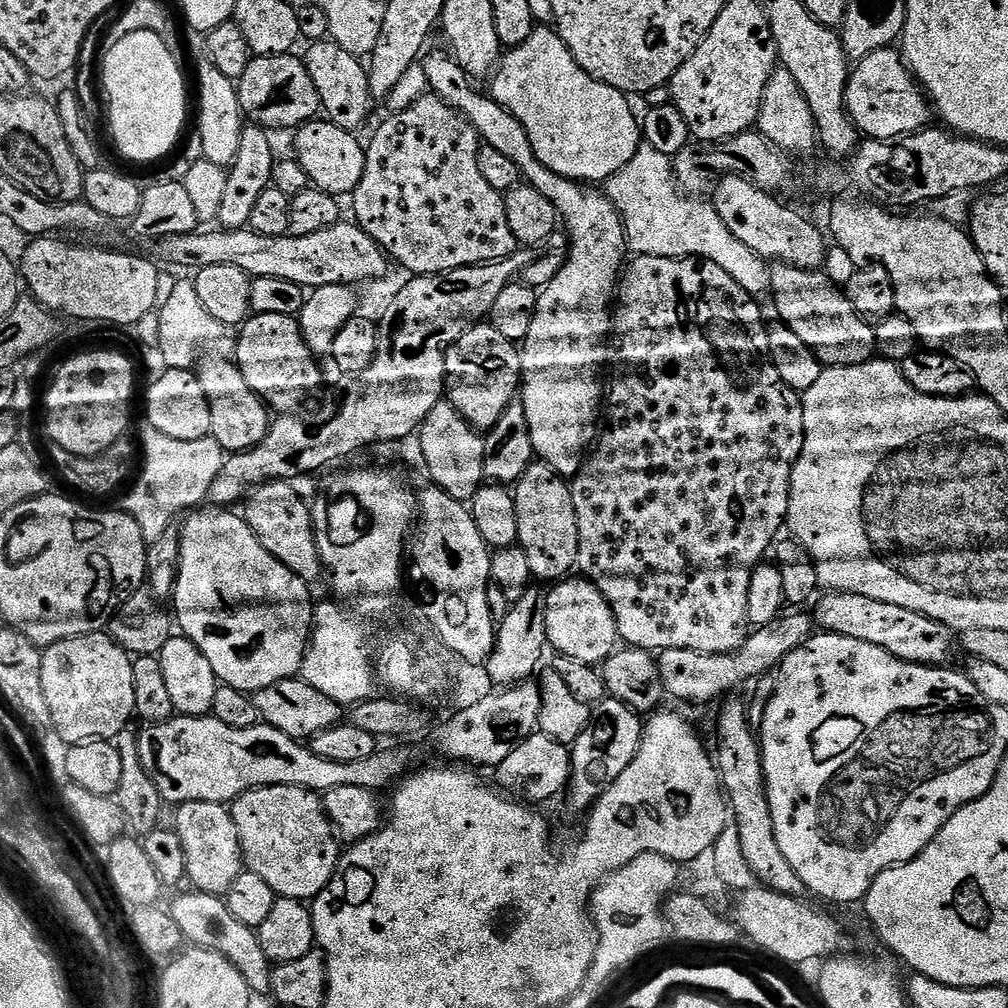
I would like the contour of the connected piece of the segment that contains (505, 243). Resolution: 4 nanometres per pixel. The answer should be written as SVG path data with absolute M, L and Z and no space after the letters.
M431 94L423 96L412 106L406 106L406 110L393 112L385 115L385 117L385 120L377 126L372 141L367 141L364 153L366 170L362 174L362 182L358 182L356 191L350 196L352 208L356 211L355 223L359 224L364 233L375 244L379 244L395 263L397 260L412 276L429 276L446 270L458 270L462 266L474 266L475 264L485 264L491 260L509 259L512 253L517 251L518 245L510 226L506 222L503 195L496 192L494 186L490 186L490 182L486 182L486 178L482 178L482 173L478 170L478 150L482 141L471 122L457 108L452 108L445 100L440 100Z

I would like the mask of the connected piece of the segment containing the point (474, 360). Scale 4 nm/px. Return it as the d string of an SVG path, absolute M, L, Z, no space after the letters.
M491 322L475 324L462 338L450 346L446 354L446 398L477 430L487 430L502 418L502 410L517 399L522 388L520 370L521 349L503 334L494 330Z

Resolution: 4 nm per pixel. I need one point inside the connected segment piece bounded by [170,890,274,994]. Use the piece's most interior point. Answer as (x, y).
(205, 920)

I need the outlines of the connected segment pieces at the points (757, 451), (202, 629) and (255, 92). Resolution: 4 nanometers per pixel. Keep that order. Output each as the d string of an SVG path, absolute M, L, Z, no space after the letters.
M636 256L635 259L623 269L622 279L618 285L618 303L614 308L614 344L616 340L616 377L612 384L606 388L606 415L602 420L602 427L598 432L598 439L594 447L587 453L584 465L580 467L580 473L571 477L572 497L574 498L574 514L578 518L578 558L576 568L583 579L591 584L606 598L610 610L614 614L617 637L625 645L633 648L646 648L649 650L663 650L666 648L689 648L699 652L733 652L746 642L750 625L746 614L746 594L750 594L750 578L754 570L765 559L764 551L773 547L774 541L781 535L788 519L788 495L790 494L790 482L792 481L792 468L796 465L796 459L802 454L804 445L804 402L801 393L794 391L786 382L782 382L782 374L772 365L770 354L770 342L768 341L769 325L764 324L764 316L760 313L761 305L753 300L722 266L718 266L709 260L702 260L694 256L685 256L679 260L674 258L662 258L661 256Z
M200 506L191 513L193 516L188 521L183 521L180 529L180 568L176 571L174 620L179 631L187 636L190 642L194 642L194 646L198 646L198 650L202 650L202 654L206 654L206 662L210 662L210 670L214 670L216 679L221 685L251 694L266 686L274 686L274 682L291 680L299 673L300 667L303 665L303 656L308 650L309 639L313 633L314 599L312 600L312 592L308 589L311 588L309 581L294 574L282 562L278 562L278 558L274 558L274 554L270 554L266 550L266 546L262 546L262 542L258 542L254 530L250 530L243 515L236 513L235 516L232 512L235 511L224 506Z
M296 54L255 57L250 62L250 66L246 66L246 74L242 74L242 78L238 82L238 91L240 93L240 108L245 117L253 125L265 130L273 130L272 128L295 130L301 124L317 119L318 113L321 111L318 90L314 90L314 82L306 70L303 59Z

